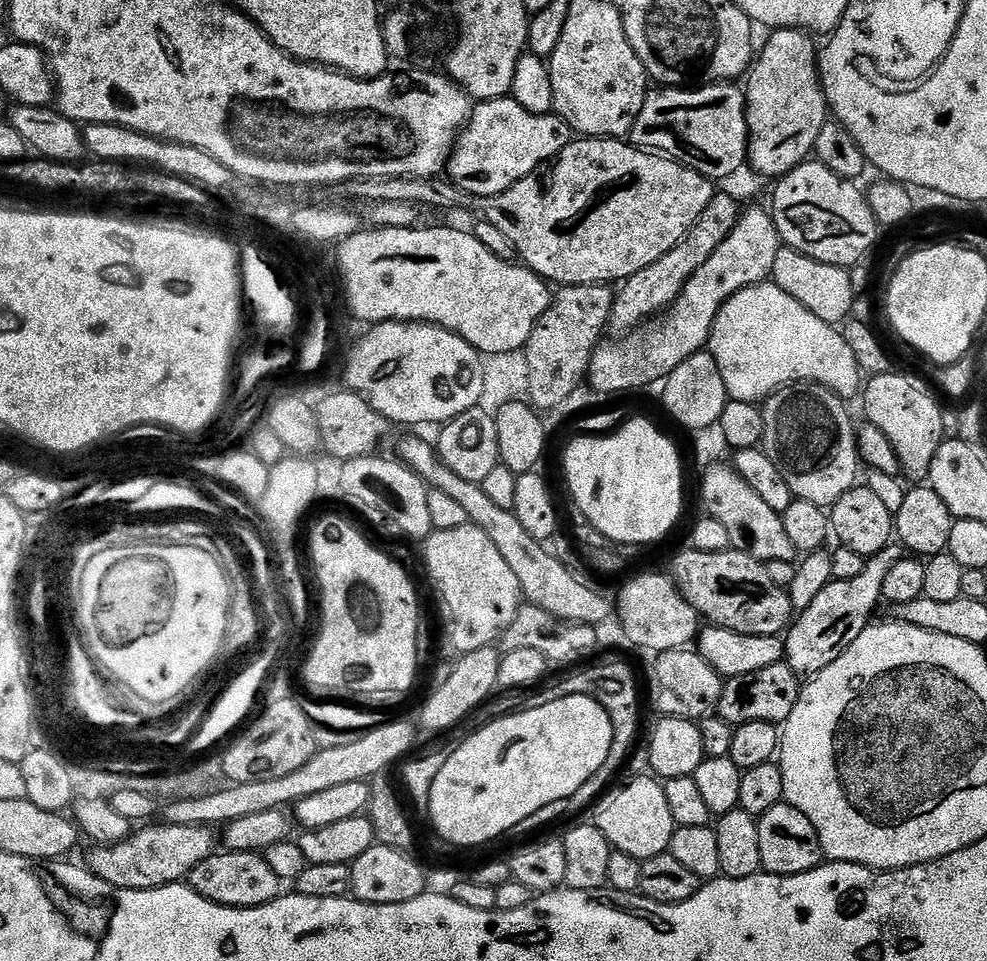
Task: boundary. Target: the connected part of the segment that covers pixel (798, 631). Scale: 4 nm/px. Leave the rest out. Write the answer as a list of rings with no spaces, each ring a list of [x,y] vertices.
[[[889,546],[878,555],[871,557],[865,563],[862,574],[854,574],[852,580],[833,580],[826,586],[826,590],[818,593],[818,598],[806,606],[804,612],[799,613],[793,620],[783,637],[784,660],[794,670],[794,674],[801,678],[817,676],[830,662],[838,662],[844,651],[873,623],[876,607],[882,604],[882,582],[886,580],[886,573],[894,562],[905,559],[903,547]]]

